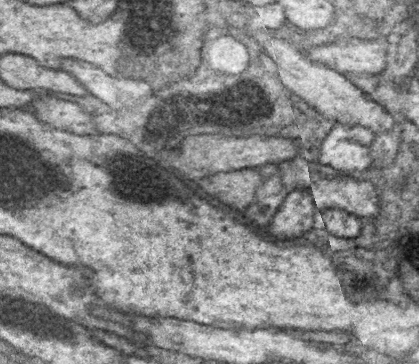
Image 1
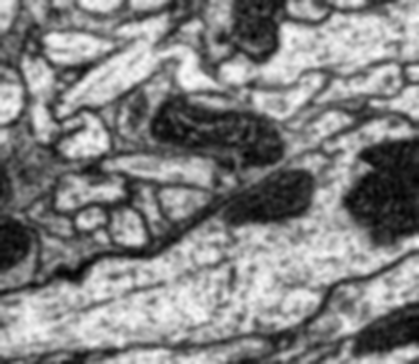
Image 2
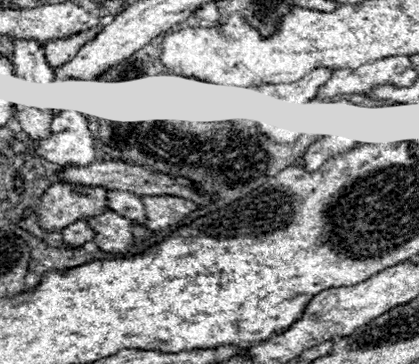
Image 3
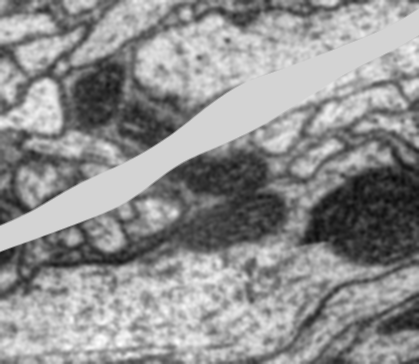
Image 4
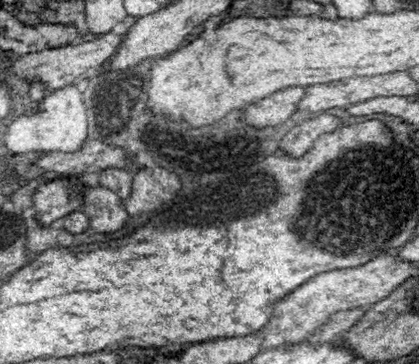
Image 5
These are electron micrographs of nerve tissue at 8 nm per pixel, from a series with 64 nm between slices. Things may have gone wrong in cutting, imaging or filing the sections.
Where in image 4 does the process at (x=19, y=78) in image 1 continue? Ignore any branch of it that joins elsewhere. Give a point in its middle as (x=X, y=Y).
(x=341, y=113)

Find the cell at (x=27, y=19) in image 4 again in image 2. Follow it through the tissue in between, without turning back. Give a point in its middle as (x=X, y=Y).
(x=62, y=49)

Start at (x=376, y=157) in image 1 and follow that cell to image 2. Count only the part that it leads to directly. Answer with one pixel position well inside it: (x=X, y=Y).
(x=40, y=77)

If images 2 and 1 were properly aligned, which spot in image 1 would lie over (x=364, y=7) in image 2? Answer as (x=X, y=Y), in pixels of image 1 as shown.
(x=38, y=0)

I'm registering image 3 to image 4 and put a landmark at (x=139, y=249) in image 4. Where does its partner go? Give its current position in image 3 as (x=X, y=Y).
(x=142, y=239)

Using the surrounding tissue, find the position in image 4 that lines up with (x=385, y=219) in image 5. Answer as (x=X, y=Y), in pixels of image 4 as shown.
(x=411, y=235)

